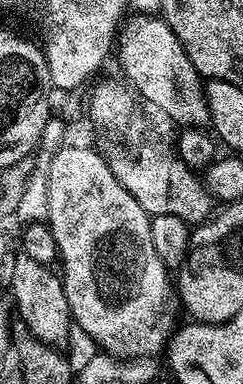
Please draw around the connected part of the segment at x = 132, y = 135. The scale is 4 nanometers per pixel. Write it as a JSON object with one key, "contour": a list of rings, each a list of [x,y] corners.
{"contour":[[[118,81],[100,82],[91,91],[90,101],[88,97],[90,121],[102,136],[100,152],[106,158],[112,175],[116,175],[124,191],[128,191],[128,195],[132,195],[132,199],[144,207],[150,218],[176,215],[176,219],[184,219],[191,227],[207,221],[215,212],[216,198],[206,189],[199,174],[179,159],[177,152],[170,150],[169,153],[162,149],[158,153],[146,134],[146,117],[142,114],[143,106],[139,98],[129,84]]]}

